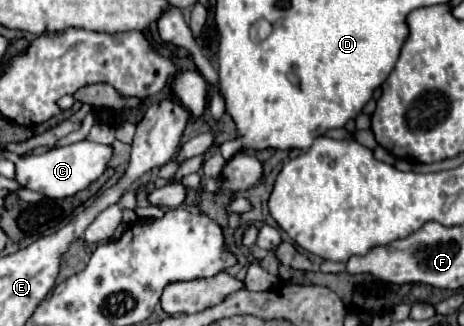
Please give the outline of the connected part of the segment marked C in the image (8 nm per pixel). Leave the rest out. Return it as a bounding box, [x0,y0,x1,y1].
[16,140,112,200]

